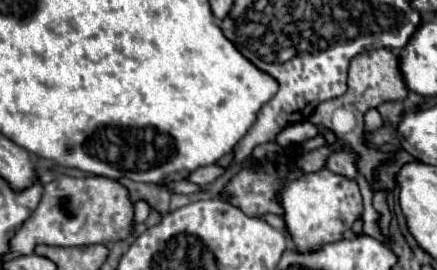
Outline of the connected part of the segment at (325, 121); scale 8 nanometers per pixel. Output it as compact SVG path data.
M377 48L377 50L369 50L369 52L363 52L363 54L357 54L351 60L347 92L343 96L339 96L339 98L321 102L317 106L317 110L313 112L313 116L309 118L309 122L317 124L317 126L331 128L331 114L337 108L347 108L347 110L351 110L355 114L357 124L361 128L363 126L363 116L365 116L367 110L377 108L383 102L395 102L395 100L405 100L405 98L407 98L407 88L405 88L405 82L403 82L401 74L399 74L399 68L397 68L397 56L391 50L387 50L387 48Z

